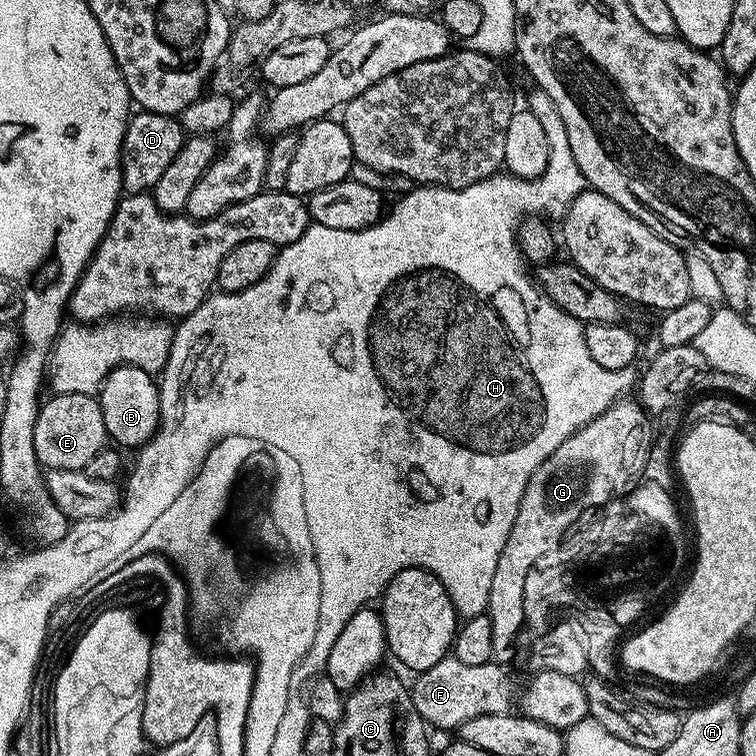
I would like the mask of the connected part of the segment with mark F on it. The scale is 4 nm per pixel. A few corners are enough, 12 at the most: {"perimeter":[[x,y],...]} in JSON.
{"perimeter":[[449,654],[411,681],[426,724],[453,731],[513,707],[505,665]]}

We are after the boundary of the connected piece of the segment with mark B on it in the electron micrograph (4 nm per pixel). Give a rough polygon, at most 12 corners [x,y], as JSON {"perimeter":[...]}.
{"perimeter":[[113,368],[98,399],[109,441],[143,448],[160,428],[153,373]]}

